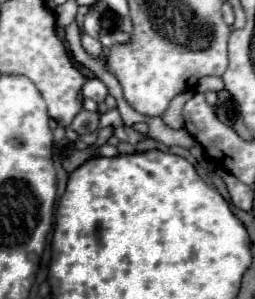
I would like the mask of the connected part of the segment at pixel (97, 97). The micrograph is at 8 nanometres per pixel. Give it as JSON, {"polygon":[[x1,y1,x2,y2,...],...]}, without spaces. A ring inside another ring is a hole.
{"polygon":[[90,78,90,80,84,84,82,94,84,94,84,98,92,98,94,102,100,104,100,102,104,102,104,98,108,96,108,88,104,86,102,80,98,80,98,78]]}

